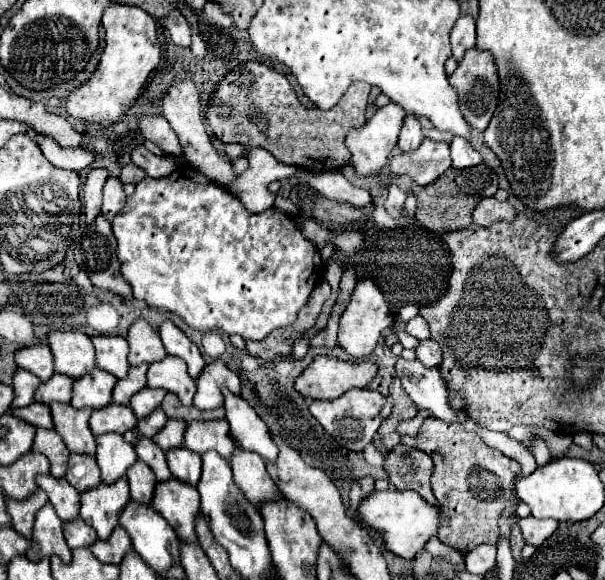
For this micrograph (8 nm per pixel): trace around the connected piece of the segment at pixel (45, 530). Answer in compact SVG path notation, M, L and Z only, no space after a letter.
M48 503L36 515L32 547L27 557L36 562L39 557L52 557L52 555L58 555L64 563L72 561L72 551L68 549L64 533L62 533L62 521L56 515L54 507Z

